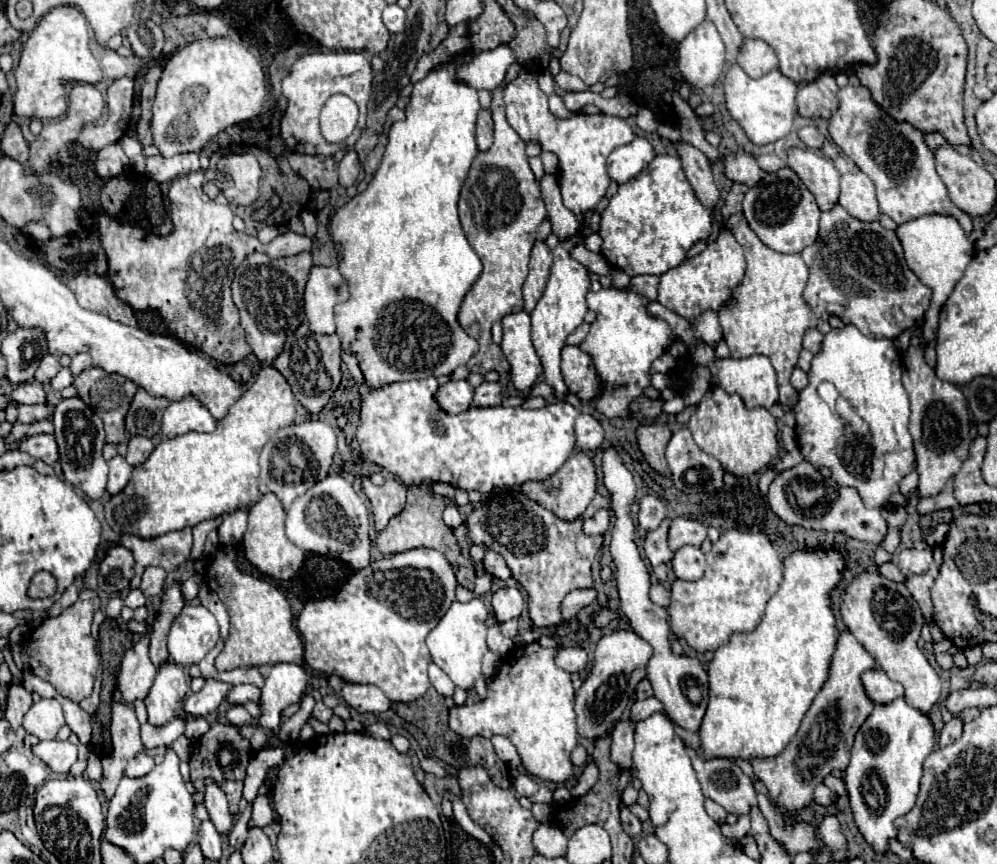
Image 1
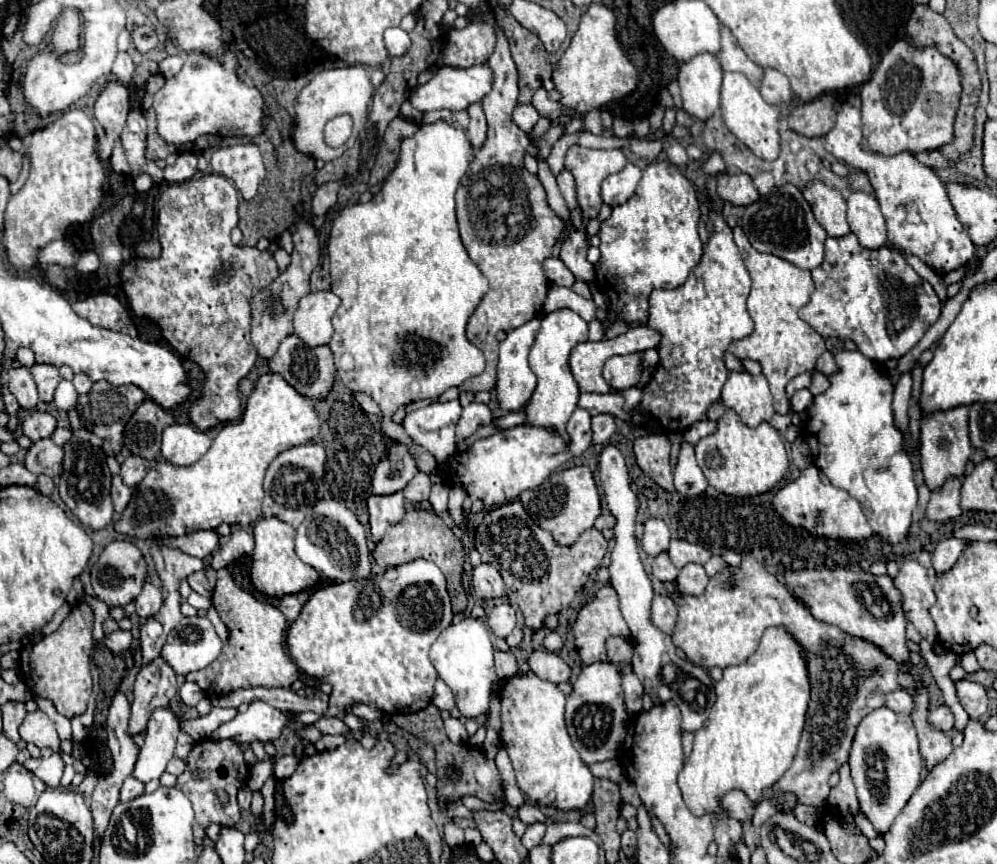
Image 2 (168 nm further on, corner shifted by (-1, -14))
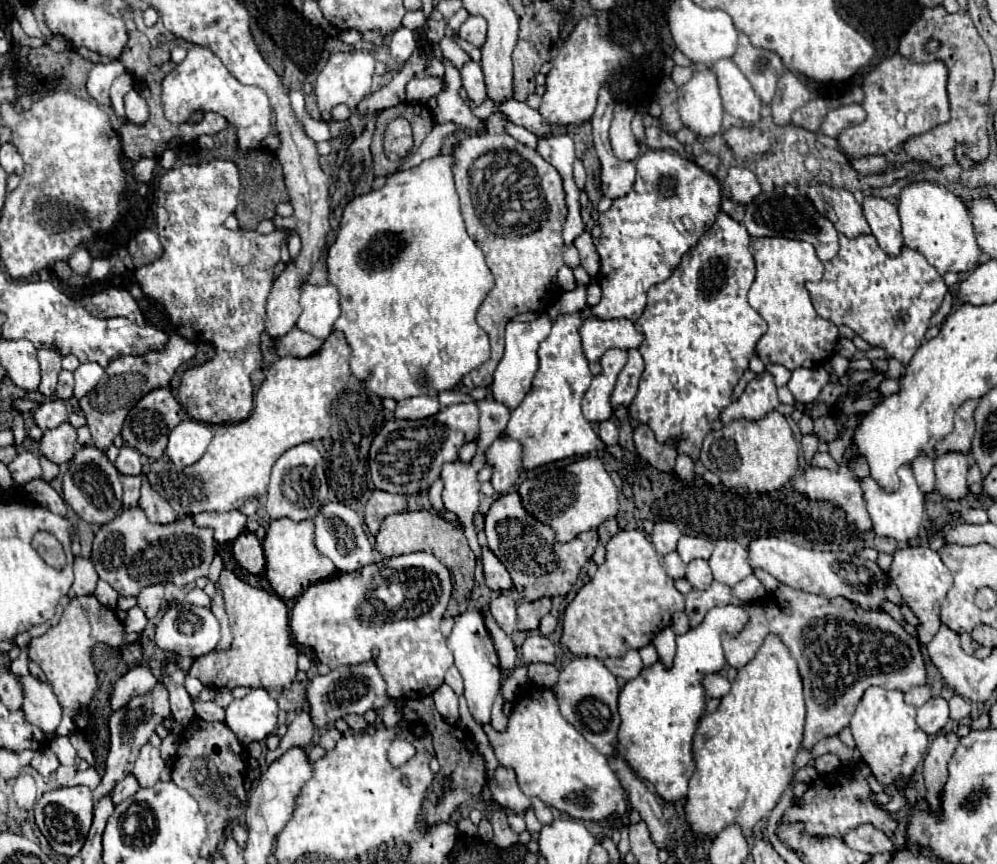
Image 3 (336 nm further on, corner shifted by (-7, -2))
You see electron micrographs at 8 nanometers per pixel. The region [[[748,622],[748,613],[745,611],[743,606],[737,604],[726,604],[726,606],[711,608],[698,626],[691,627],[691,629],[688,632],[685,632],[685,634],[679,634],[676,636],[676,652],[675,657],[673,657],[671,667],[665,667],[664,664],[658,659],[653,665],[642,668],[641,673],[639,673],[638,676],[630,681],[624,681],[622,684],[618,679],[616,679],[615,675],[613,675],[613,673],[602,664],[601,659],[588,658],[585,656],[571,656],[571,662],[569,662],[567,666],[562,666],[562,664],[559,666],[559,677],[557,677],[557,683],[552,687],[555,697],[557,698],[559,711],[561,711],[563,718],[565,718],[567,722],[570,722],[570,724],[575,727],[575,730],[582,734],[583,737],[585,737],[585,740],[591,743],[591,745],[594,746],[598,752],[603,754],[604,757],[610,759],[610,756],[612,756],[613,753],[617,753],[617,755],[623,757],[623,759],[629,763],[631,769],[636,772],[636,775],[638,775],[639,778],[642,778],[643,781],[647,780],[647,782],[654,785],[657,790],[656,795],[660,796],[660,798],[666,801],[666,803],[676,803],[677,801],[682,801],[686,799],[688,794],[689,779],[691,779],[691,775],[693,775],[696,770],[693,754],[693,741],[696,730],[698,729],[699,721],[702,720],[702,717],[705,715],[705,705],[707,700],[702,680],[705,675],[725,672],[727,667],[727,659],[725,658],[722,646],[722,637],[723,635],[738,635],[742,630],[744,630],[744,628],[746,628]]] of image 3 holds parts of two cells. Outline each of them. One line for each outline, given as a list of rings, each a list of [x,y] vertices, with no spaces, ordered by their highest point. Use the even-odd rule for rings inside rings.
[[[726,604],[726,606],[717,606],[711,608],[711,610],[707,612],[707,615],[705,615],[705,618],[703,618],[698,626],[691,627],[691,629],[688,632],[685,632],[685,634],[679,634],[676,636],[676,652],[675,657],[673,657],[673,663],[671,667],[665,667],[664,664],[658,659],[653,665],[642,668],[641,673],[639,673],[638,676],[630,681],[624,681],[621,684],[618,697],[618,711],[619,716],[621,717],[621,724],[619,725],[618,729],[616,753],[629,763],[631,769],[636,772],[636,775],[638,775],[639,778],[642,778],[643,781],[647,780],[647,782],[653,784],[657,790],[656,795],[660,796],[660,798],[666,801],[666,803],[676,803],[677,801],[686,799],[688,794],[689,779],[691,779],[691,775],[693,775],[696,770],[693,754],[693,741],[696,730],[698,729],[699,721],[702,720],[702,717],[705,715],[705,705],[707,700],[702,680],[705,675],[725,672],[727,667],[727,659],[725,658],[725,653],[722,646],[722,637],[723,635],[738,635],[742,630],[744,630],[744,628],[746,628],[748,622],[748,613],[745,611],[743,606],[737,604]]]
[[[571,656],[567,666],[559,666],[560,672],[557,683],[552,687],[559,711],[563,718],[575,727],[575,730],[585,737],[587,742],[610,759],[616,753],[618,729],[621,717],[618,711],[618,697],[621,682],[599,658]]]

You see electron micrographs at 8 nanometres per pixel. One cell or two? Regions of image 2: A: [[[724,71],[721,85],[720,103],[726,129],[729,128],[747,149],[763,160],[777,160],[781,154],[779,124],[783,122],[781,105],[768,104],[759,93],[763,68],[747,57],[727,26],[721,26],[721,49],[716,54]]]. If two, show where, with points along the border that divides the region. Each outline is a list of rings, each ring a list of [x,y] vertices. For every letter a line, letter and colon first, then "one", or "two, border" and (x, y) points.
A: two, border (724, 72), (735, 71), (742, 73), (757, 87)

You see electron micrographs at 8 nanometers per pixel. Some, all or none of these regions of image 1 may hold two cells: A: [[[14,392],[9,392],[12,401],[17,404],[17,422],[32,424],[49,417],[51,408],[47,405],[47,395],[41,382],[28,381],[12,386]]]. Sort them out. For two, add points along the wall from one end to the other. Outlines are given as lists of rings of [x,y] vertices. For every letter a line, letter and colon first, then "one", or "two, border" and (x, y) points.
A: two, border (46, 403), (32, 403), (18, 405)

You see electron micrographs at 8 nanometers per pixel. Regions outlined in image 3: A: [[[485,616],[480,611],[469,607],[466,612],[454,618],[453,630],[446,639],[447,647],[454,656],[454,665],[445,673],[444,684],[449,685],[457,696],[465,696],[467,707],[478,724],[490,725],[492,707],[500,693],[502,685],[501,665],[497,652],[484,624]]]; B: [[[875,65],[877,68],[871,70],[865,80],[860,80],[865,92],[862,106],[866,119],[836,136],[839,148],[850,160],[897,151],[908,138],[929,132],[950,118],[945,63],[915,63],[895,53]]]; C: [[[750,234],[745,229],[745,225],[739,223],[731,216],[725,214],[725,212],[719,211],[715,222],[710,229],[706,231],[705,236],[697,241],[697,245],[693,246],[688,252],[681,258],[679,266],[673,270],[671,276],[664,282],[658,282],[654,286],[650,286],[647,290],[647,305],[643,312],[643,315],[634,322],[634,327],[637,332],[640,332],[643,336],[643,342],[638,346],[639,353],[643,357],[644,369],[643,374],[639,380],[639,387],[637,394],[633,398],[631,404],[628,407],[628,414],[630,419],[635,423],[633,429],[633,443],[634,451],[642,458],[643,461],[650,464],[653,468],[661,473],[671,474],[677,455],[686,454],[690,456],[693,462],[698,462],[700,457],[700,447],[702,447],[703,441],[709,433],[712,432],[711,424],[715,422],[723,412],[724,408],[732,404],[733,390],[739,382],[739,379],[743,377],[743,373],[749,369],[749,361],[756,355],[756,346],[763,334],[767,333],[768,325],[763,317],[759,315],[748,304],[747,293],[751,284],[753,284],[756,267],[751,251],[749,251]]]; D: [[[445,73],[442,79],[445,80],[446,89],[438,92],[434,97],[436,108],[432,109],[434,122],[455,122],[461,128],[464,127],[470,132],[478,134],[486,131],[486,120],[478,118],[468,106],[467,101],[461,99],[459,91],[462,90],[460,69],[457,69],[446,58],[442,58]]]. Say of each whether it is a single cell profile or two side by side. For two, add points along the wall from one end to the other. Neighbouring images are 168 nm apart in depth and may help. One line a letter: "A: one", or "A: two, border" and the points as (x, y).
A: two, border (454, 664), (462, 678), (464, 694)
B: one
C: two, border (635, 424), (645, 424), (659, 442), (671, 443), (678, 454)
D: one

